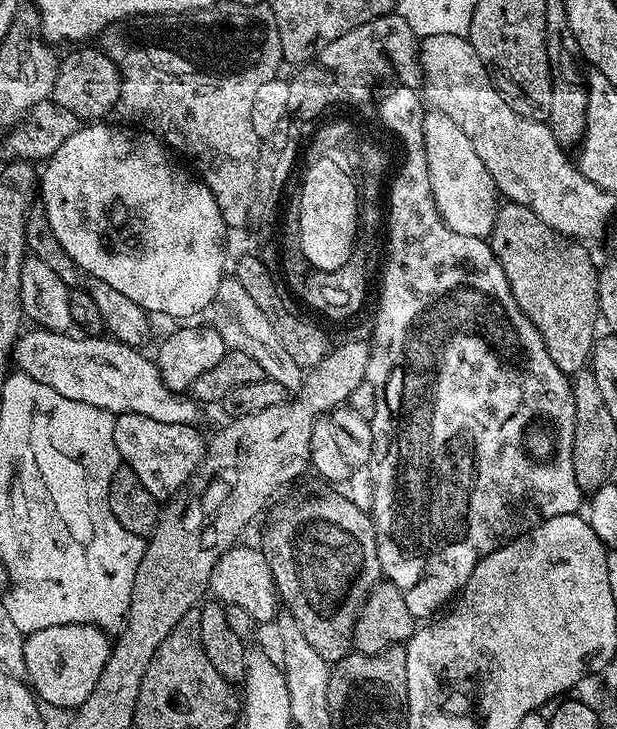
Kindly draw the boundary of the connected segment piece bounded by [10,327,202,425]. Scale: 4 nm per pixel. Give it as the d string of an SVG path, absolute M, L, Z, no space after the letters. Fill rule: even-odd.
M38 327L31 331L25 331L13 345L11 359L19 371L50 386L50 390L58 390L62 398L86 402L86 406L98 406L98 410L113 414L146 414L146 418L155 418L157 422L197 423L201 405L191 395L170 390L162 382L155 359L143 356L141 349L100 334L51 332Z

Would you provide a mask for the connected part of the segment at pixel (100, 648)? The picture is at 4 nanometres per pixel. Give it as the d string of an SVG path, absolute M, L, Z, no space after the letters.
M46 624L36 626L25 635L24 657L26 658L26 680L33 693L45 705L75 710L90 690L98 686L102 670L112 653L113 641L109 633L93 624Z

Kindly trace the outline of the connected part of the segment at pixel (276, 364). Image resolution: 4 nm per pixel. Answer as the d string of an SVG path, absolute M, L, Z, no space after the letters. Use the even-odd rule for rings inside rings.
M225 275L224 281L218 286L218 294L214 294L212 299L211 316L211 327L222 334L225 349L254 358L254 362L262 366L265 377L278 382L283 388L299 390L304 385L305 369L299 368L294 358L286 354L286 346L282 346L282 338L278 338L272 319L264 313L262 306L258 306L252 292L236 280L235 275Z

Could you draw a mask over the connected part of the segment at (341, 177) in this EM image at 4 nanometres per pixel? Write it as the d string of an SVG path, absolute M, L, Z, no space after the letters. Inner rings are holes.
M322 156L315 157L312 162L305 170L304 181L300 184L298 207L301 248L309 269L329 272L338 270L338 266L346 266L355 246L360 212L358 184L353 173L343 163Z

